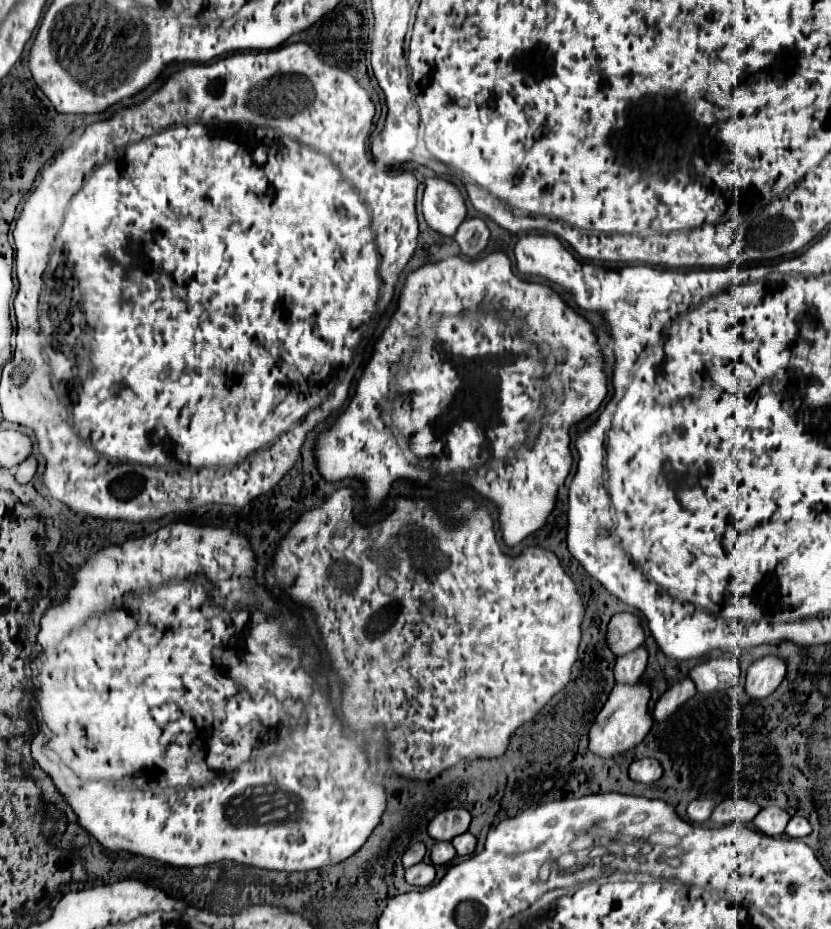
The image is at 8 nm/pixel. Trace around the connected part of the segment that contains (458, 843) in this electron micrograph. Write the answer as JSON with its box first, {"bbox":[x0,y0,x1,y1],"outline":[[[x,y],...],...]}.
{"bbox":[452,831,476,855],"outline":[[[466,831],[466,833],[458,835],[458,837],[454,837],[452,845],[458,851],[458,855],[470,855],[476,849],[476,837]]]}

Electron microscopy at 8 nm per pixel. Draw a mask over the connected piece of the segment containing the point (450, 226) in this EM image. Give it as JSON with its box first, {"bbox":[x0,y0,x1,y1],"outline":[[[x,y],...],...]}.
{"bbox":[422,177,466,237],"outline":[[[442,177],[426,179],[426,191],[422,201],[422,211],[426,223],[442,233],[452,237],[460,223],[466,219],[466,203],[458,187]]]}

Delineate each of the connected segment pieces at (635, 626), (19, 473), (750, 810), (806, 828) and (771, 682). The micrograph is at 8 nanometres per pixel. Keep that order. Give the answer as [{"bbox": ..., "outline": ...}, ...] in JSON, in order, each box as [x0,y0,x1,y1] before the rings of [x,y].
[{"bbox":[606,613,644,657],"outline":[[[616,613],[610,619],[606,641],[618,657],[634,651],[644,643],[644,629],[640,625],[640,619],[632,613]]]},{"bbox":[16,457,38,483],"outline":[[[28,457],[16,469],[16,481],[18,483],[28,483],[36,475],[36,469],[38,469],[38,459],[36,457]]]},{"bbox":[712,799,760,825],"outline":[[[724,799],[712,813],[712,821],[716,825],[728,825],[734,821],[748,823],[760,811],[760,805],[748,799]]]},{"bbox":[786,817,810,839],"outline":[[[792,817],[790,819],[790,825],[786,827],[786,837],[792,837],[792,839],[802,839],[806,835],[810,835],[810,823],[804,819],[804,817]]]},{"bbox":[746,655,786,697],"outline":[[[766,655],[754,661],[746,673],[746,693],[750,697],[768,697],[784,679],[786,661],[778,655]]]}]

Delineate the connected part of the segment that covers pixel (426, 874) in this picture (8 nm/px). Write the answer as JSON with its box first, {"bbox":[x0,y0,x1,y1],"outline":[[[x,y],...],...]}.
{"bbox":[406,863,434,887],"outline":[[[418,863],[406,869],[406,881],[414,887],[428,887],[434,881],[434,867],[430,863]]]}

